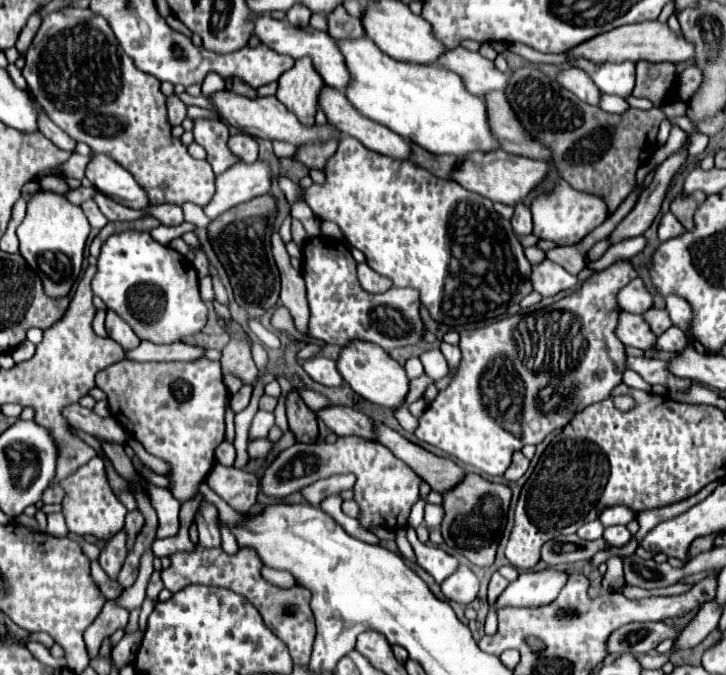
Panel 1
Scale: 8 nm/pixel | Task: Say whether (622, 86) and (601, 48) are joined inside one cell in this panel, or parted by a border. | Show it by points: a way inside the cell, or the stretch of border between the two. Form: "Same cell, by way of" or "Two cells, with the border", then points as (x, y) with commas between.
Two cells, with the border (569, 61), (573, 60), (573, 58), (585, 57), (590, 61), (594, 61), (594, 63), (606, 61), (621, 63), (627, 60), (636, 62)

